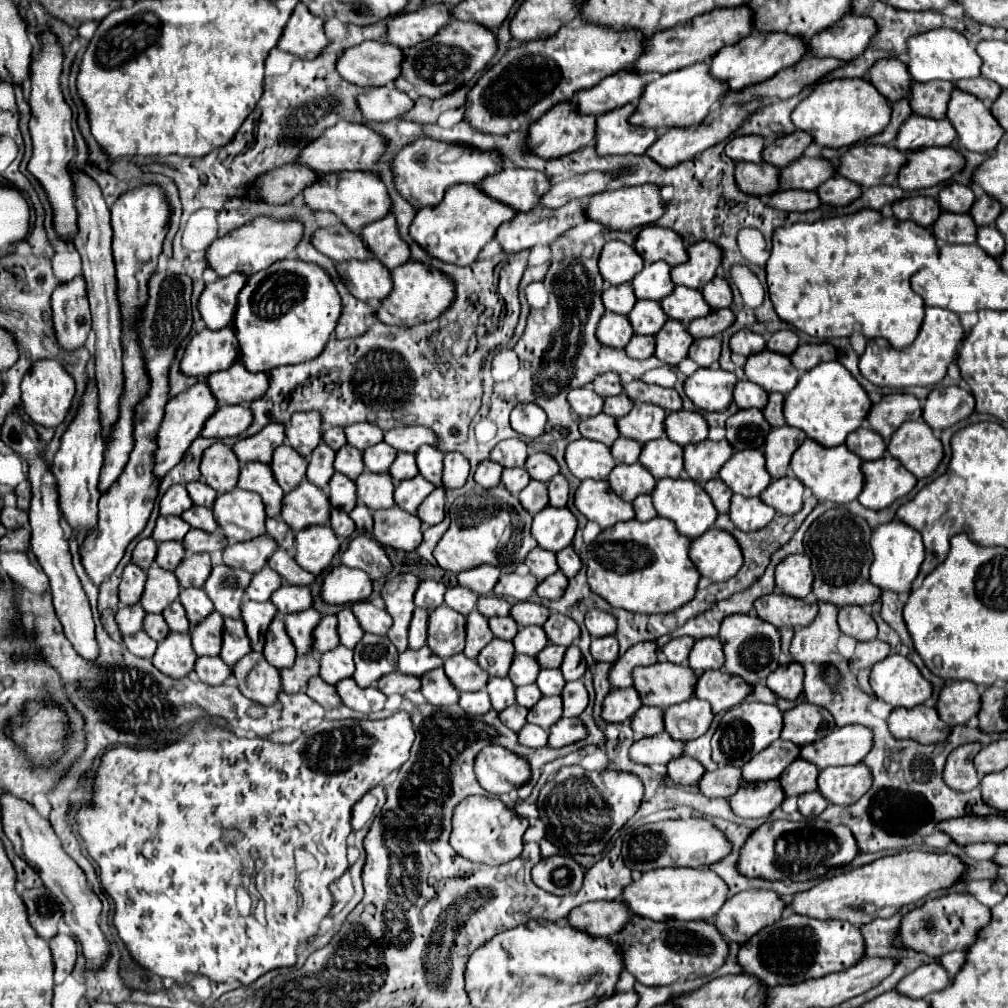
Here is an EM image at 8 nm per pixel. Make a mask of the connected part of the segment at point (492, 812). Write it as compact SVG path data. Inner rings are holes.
M470 796L458 804L452 816L450 846L466 860L500 866L522 854L522 836L528 828L528 820L518 816L498 798L490 796Z

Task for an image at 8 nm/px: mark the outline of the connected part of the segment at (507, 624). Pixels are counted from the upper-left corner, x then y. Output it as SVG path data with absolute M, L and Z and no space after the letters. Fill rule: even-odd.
M506 616L506 618L490 618L488 624L490 624L492 634L496 638L502 638L502 640L512 640L516 636L516 632L518 632L518 624L510 616Z

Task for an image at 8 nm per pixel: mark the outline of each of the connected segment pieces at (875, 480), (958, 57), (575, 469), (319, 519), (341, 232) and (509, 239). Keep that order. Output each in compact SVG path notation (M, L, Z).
M884 454L878 460L864 462L862 464L864 474L864 488L858 496L860 504L866 504L866 508L888 508L894 500L906 496L914 484L914 474L906 472L894 456Z
M938 28L938 30L930 30L918 36L912 36L906 42L906 52L908 52L908 72L910 78L916 82L928 82L928 80L948 80L948 82L956 82L960 78L974 78L980 74L980 66L982 60L978 58L978 54L974 52L974 48L970 46L970 42L948 28Z
M586 438L574 440L566 446L564 460L568 464L568 470L578 478L578 480L606 480L612 468L616 466L610 448Z
M302 480L298 488L282 498L282 520L294 532L314 524L326 524L330 520L328 494L308 480Z
M318 211L316 217L320 227L310 236L310 242L318 252L334 262L366 260L372 256L360 236L350 232L334 214Z
M570 200L570 204L564 204L562 208L556 208L556 210L550 210L550 208L534 208L530 212L516 212L514 220L506 222L506 224L500 224L498 226L498 232L496 232L496 240L502 248L502 252L506 254L516 254L516 252L522 252L522 250L528 250L536 244L552 244L562 232L566 232L568 228L584 222L586 216L584 216L584 206L580 206L576 200Z

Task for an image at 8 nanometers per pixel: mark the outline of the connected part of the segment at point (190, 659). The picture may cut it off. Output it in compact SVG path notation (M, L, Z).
M168 634L160 644L156 654L152 656L152 664L166 676L184 678L194 668L196 652L190 644L188 634Z

